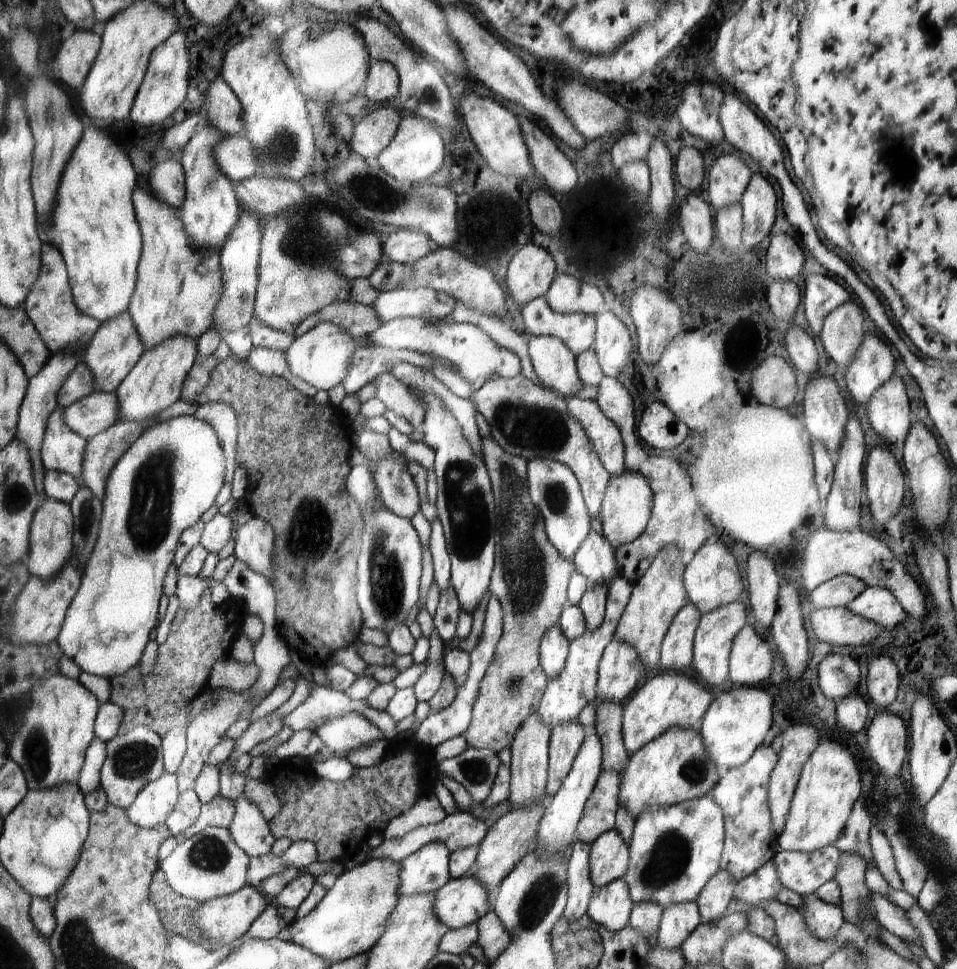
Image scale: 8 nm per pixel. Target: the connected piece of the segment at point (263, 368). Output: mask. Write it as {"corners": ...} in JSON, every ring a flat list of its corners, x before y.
{"corners":[[252,348,248,356,248,366,266,376,282,376,295,390,304,392,305,396,315,399,319,392,306,382,295,378,288,368,285,352,267,348]]}

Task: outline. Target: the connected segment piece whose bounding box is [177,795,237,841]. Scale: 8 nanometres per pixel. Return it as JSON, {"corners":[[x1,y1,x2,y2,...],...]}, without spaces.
{"corners":[[220,795,215,800,212,800,210,804,205,805,200,818,198,818,198,822,194,826,190,826,186,832,179,834,177,838,183,841,190,840,190,838,193,838,193,836,201,833,210,826,231,829,236,814,237,804]]}

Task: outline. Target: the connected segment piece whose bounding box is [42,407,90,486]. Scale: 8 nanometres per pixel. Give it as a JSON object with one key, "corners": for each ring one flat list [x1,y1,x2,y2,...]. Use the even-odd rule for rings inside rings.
{"corners":[[59,407,48,424,44,440,42,457,47,470,58,470,72,474,80,480,80,486,86,486,84,480,84,462,90,440,74,432,66,422,66,410]]}

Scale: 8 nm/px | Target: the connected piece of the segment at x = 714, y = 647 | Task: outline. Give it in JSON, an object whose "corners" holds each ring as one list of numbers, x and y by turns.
{"corners":[[742,601,728,604,728,606,716,608,714,612,704,614,700,620,699,631,696,632,695,639,695,664,694,670,704,680,704,684,710,686,721,686,728,678,728,656,730,648,739,635,740,628,746,625,746,608]]}

